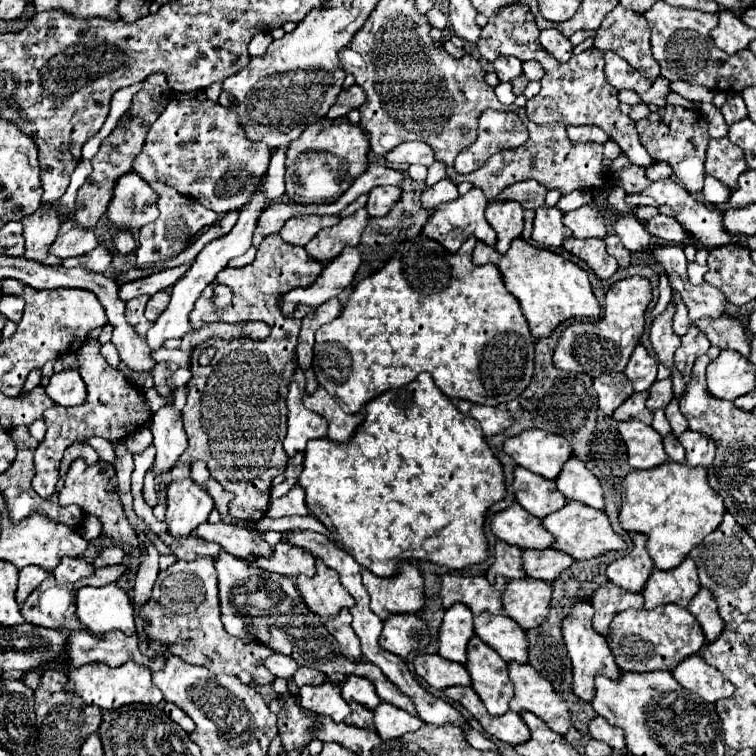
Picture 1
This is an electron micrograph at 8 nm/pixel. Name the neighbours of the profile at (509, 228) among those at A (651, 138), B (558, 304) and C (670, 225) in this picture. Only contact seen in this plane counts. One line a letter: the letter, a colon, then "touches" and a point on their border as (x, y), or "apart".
A: apart
B: touches (508, 248)
C: apart

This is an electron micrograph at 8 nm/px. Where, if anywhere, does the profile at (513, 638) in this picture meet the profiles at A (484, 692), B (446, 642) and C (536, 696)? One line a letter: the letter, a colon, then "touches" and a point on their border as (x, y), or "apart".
A: touches (492, 648)
B: touches (473, 624)
C: touches (517, 661)

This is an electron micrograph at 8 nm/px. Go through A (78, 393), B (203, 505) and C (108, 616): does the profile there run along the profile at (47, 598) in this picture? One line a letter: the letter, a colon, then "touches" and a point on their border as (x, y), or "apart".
A: apart
B: apart
C: touches (75, 613)

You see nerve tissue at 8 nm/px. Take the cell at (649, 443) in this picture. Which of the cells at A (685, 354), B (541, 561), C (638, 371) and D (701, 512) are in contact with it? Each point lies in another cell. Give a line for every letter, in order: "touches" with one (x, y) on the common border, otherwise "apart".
A: apart
B: apart
C: apart
D: touches (649, 468)

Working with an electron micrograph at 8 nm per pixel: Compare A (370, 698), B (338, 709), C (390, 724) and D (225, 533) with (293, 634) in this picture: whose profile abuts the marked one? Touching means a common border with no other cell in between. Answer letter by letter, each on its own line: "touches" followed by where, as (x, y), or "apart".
A: touches (366, 679)
B: touches (333, 682)
C: touches (399, 707)
D: touches (234, 555)

